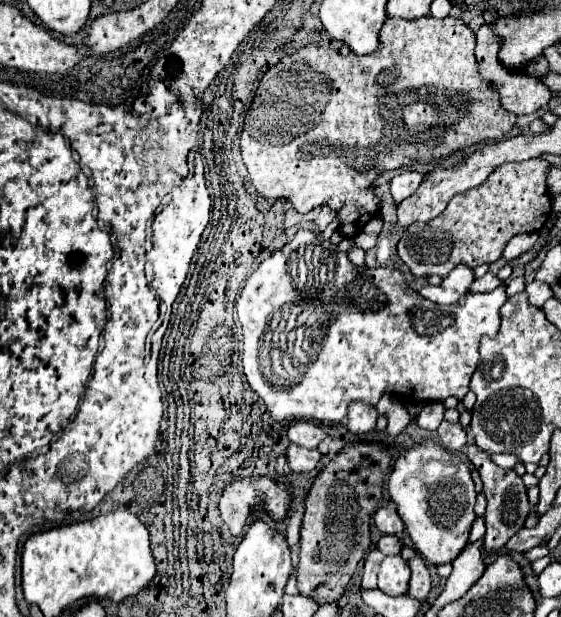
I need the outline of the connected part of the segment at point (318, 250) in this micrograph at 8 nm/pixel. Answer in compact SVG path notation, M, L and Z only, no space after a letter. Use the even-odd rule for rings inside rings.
M302 230L294 236L292 242L288 242L282 250L274 252L270 258L266 258L256 272L250 274L250 278L246 280L242 294L238 298L238 320L242 324L242 332L244 332L244 354L242 354L242 366L244 366L244 374L248 378L248 384L252 386L252 390L264 400L270 416L280 422L280 424L290 424L296 420L330 420L330 422L342 422L346 418L348 412L348 404L358 400L358 402L366 402L370 406L376 406L378 400L384 394L390 396L400 396L400 400L404 402L414 402L414 404L424 404L424 402L438 402L438 400L446 400L450 396L462 400L468 392L468 384L470 378L476 370L478 364L478 348L480 348L480 340L484 336L496 336L498 334L498 324L500 324L500 308L502 304L506 304L508 296L506 296L506 284L500 284L496 290L486 292L486 294L466 294L462 296L462 300L458 300L456 304L450 306L440 306L434 304L426 298L422 298L416 290L412 290L404 278L404 274L396 268L356 268L350 258L338 250L336 244L332 244L330 240L324 240L322 236L316 236L308 230ZM264 334L264 342L260 350L254 350L254 336Z

